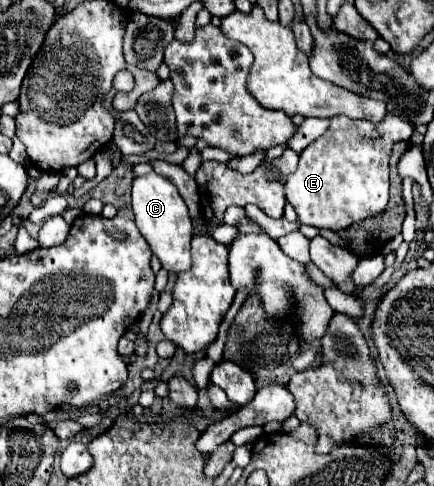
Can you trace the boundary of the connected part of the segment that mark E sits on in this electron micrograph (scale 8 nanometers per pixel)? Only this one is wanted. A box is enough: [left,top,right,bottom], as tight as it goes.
[285,114,413,232]

